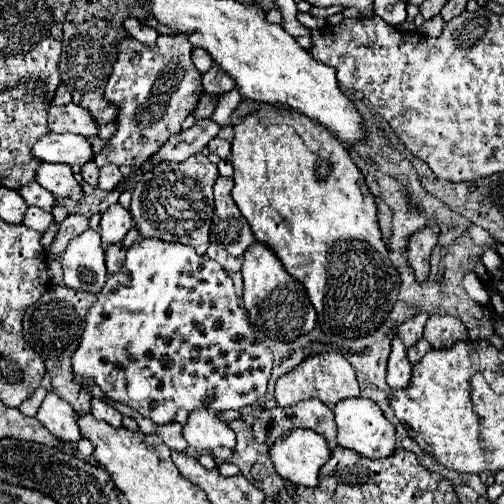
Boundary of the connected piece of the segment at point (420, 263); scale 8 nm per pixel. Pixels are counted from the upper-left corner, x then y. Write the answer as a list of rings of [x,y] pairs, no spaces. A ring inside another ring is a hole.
[[[425,226],[419,232],[415,232],[407,244],[407,262],[411,264],[411,270],[419,282],[425,282],[429,276],[429,256],[433,246],[437,244],[437,226]]]

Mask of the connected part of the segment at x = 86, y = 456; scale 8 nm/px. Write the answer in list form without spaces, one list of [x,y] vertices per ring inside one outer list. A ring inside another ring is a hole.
[[[82,438],[79,442],[77,442],[77,451],[76,457],[81,460],[89,460],[92,459],[93,454],[93,445],[89,440]]]

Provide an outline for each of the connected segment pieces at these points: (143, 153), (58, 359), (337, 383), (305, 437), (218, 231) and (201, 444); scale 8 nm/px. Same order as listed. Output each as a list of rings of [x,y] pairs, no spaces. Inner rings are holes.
[[[161,34],[155,46],[143,46],[133,38],[125,38],[117,48],[119,54],[105,86],[105,98],[119,106],[119,128],[95,156],[95,162],[97,166],[129,164],[139,168],[181,130],[181,122],[193,112],[197,98],[203,92],[201,74],[191,62],[193,46],[183,34]]]
[[[49,286],[49,290],[25,312],[23,316],[23,334],[27,344],[43,356],[47,364],[47,372],[51,376],[53,392],[69,402],[77,412],[91,410],[91,392],[73,380],[75,372],[71,368],[71,354],[79,346],[85,328],[85,314],[91,304],[95,304],[97,296],[91,292],[71,290],[67,286]]]
[[[321,352],[305,358],[293,372],[281,376],[275,384],[275,400],[279,406],[287,408],[291,404],[297,404],[307,398],[319,398],[323,404],[333,408],[343,398],[355,398],[359,396],[359,384],[353,366],[345,360],[339,352]]]
[[[293,428],[271,446],[271,460],[277,474],[301,486],[317,486],[319,468],[329,460],[329,454],[331,448],[323,436],[307,428]]]
[[[219,178],[215,182],[215,214],[211,226],[211,242],[227,250],[233,258],[241,258],[255,242],[255,236],[231,198],[233,178]]]
[[[195,410],[189,414],[187,424],[183,426],[183,436],[189,446],[203,452],[211,452],[219,446],[235,448],[235,432],[227,426],[227,422],[219,420],[217,414],[207,410]]]

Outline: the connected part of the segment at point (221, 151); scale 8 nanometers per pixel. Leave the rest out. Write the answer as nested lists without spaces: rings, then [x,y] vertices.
[[[213,138],[209,144],[209,150],[213,152],[213,154],[217,154],[221,160],[229,160],[229,156],[231,156],[231,142],[229,140],[223,140],[223,138]]]

